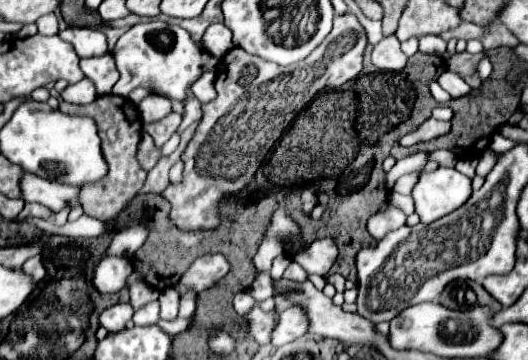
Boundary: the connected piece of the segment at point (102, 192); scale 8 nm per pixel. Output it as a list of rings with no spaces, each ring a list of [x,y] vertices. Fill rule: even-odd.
[[[101,95],[89,105],[69,105],[69,103],[61,101],[59,109],[67,115],[83,115],[83,117],[95,119],[99,137],[103,141],[101,151],[105,155],[105,163],[107,163],[109,171],[101,181],[95,181],[95,185],[83,185],[79,189],[79,203],[87,215],[107,221],[107,219],[115,217],[125,205],[129,205],[129,201],[141,189],[143,169],[135,157],[137,143],[141,141],[141,117],[137,113],[137,107],[129,99],[117,97],[117,95]]]

